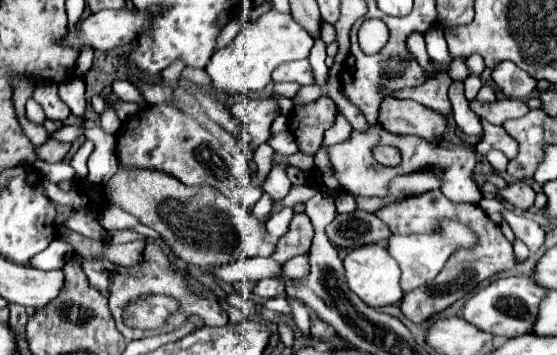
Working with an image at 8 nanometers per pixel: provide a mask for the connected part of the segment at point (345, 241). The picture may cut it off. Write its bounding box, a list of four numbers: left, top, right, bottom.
[327,210,393,248]

